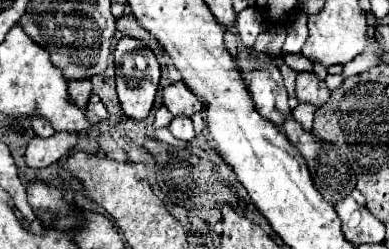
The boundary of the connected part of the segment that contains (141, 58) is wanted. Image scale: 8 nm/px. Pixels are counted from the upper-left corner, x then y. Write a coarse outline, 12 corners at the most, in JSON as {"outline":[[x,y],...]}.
{"outline":[[141,40],[117,42],[115,80],[127,118],[145,120],[161,78]]}

